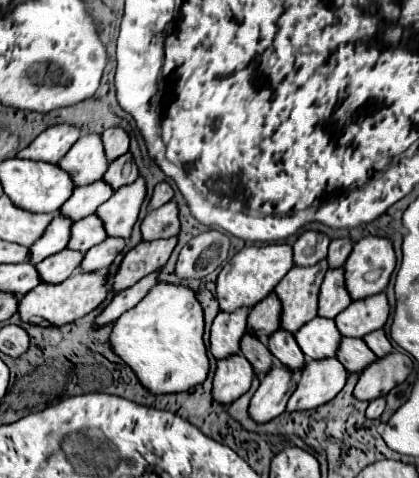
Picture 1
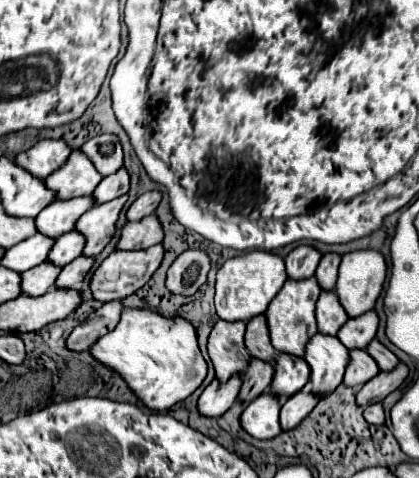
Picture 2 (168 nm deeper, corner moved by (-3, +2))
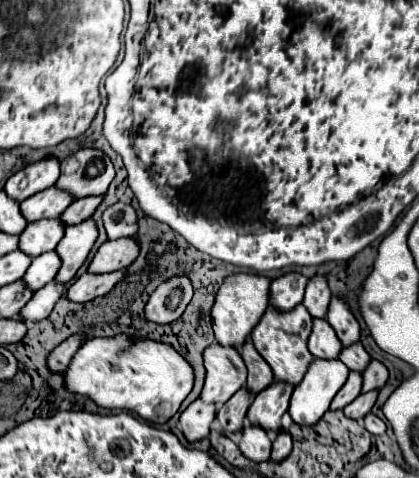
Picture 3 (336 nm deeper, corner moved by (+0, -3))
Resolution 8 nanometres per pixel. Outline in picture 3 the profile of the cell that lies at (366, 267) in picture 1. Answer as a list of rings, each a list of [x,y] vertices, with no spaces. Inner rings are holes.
[[[332,299],[332,301],[330,301],[326,321],[328,321],[328,323],[332,325],[332,329],[336,331],[342,347],[350,347],[350,345],[358,343],[360,325],[358,325],[356,317],[350,313],[348,305],[346,305],[342,299]]]

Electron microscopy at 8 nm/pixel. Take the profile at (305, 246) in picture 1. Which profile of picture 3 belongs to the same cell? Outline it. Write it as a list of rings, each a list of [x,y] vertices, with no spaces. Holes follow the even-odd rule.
[[[288,273],[280,279],[274,279],[270,283],[270,301],[268,307],[280,311],[280,313],[288,313],[292,311],[296,305],[302,303],[304,299],[304,287],[306,287],[306,277],[300,273]]]

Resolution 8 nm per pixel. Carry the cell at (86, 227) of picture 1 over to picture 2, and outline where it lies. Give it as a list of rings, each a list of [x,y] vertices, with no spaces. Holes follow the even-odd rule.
[[[71,230],[69,234],[61,234],[61,238],[57,238],[47,260],[57,266],[65,266],[77,256],[81,256],[83,248],[85,248],[85,236],[77,234],[77,230]]]

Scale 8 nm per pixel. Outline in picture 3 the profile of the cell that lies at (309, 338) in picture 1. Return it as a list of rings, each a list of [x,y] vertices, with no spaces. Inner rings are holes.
[[[314,359],[302,383],[294,387],[290,399],[290,417],[298,425],[312,427],[328,411],[330,401],[348,379],[348,367],[340,359]]]

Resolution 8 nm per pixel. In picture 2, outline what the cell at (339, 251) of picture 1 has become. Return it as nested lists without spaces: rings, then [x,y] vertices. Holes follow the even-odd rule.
[[[327,252],[323,254],[321,262],[319,262],[319,268],[315,272],[317,280],[319,280],[319,286],[323,290],[333,290],[335,288],[335,282],[337,282],[337,268],[341,264],[341,254],[337,252]]]

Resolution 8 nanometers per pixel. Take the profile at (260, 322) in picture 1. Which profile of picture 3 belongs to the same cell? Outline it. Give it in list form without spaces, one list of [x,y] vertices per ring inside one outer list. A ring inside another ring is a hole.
[[[248,339],[248,343],[240,349],[240,355],[248,367],[248,381],[246,381],[246,389],[252,395],[258,395],[260,391],[264,391],[270,383],[272,383],[272,371],[268,367],[268,363],[258,355],[258,351],[252,347],[252,341]]]

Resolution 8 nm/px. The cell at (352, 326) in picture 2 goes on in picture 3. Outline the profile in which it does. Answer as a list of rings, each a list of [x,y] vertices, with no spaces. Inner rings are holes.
[[[354,343],[354,345],[346,347],[346,349],[342,349],[340,361],[342,361],[350,371],[362,373],[364,367],[370,363],[370,355],[364,351],[362,343]]]

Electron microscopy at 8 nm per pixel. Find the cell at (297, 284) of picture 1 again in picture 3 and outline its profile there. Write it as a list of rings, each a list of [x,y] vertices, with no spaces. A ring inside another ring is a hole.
[[[298,305],[294,311],[280,315],[278,311],[266,311],[260,319],[260,323],[254,327],[252,331],[252,343],[256,347],[256,351],[262,355],[262,359],[270,365],[272,373],[274,373],[274,381],[278,383],[290,383],[290,385],[298,385],[304,377],[304,373],[308,371],[310,363],[314,361],[314,357],[310,355],[306,343],[312,331],[312,317],[306,311],[306,307]]]

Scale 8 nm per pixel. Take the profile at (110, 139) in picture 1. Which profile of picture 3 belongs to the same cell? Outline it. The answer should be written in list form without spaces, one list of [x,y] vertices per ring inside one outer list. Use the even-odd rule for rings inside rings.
[[[80,149],[60,163],[60,177],[54,183],[54,187],[68,191],[72,199],[82,199],[90,195],[104,195],[112,179],[114,179],[112,161],[100,149]]]

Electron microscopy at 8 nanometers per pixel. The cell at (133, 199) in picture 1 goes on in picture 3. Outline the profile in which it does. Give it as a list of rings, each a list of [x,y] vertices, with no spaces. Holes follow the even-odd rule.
[[[92,219],[66,227],[64,237],[60,239],[58,247],[54,249],[58,253],[58,257],[62,259],[62,267],[58,269],[58,275],[54,277],[56,283],[62,283],[62,287],[66,287],[74,279],[76,271],[86,261],[96,237],[98,237],[98,229]]]

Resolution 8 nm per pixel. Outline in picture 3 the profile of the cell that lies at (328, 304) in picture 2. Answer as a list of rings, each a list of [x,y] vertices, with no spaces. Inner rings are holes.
[[[314,319],[314,327],[308,339],[308,351],[316,359],[338,359],[342,343],[326,319]]]

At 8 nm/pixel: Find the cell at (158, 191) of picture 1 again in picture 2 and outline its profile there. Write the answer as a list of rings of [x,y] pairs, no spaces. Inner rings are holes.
[[[151,190],[151,192],[141,194],[141,196],[131,204],[131,208],[129,208],[129,212],[127,212],[129,222],[133,222],[133,220],[141,220],[143,216],[153,214],[153,212],[157,210],[161,198],[163,198],[163,194],[161,194],[159,190]]]

